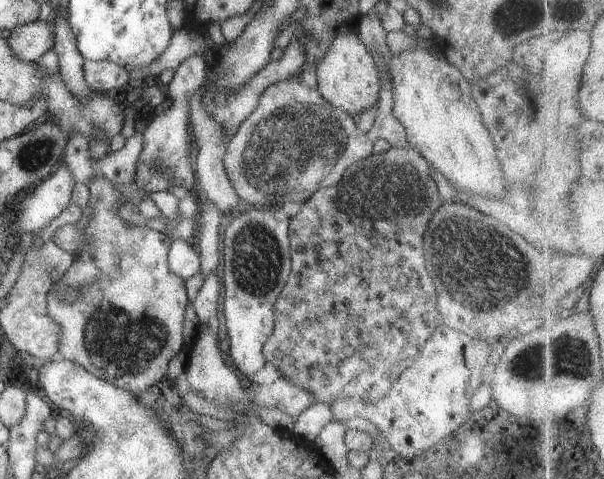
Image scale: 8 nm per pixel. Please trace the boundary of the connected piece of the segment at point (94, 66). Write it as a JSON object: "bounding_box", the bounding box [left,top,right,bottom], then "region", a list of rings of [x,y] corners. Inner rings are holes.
{"bounding_box":[82,60,129,91],"region":[[[83,60],[82,71],[85,83],[91,91],[115,88],[123,90],[129,85],[128,70],[107,60]]]}

